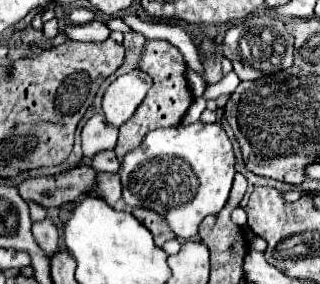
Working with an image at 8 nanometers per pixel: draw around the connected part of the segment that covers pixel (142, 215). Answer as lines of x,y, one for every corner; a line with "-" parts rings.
134,208
132,214
134,214
134,216
152,232
156,246
162,246
164,242
168,242
168,240
174,238
174,234
172,234
170,228
166,226
166,222
164,222
156,212
146,210
146,208

